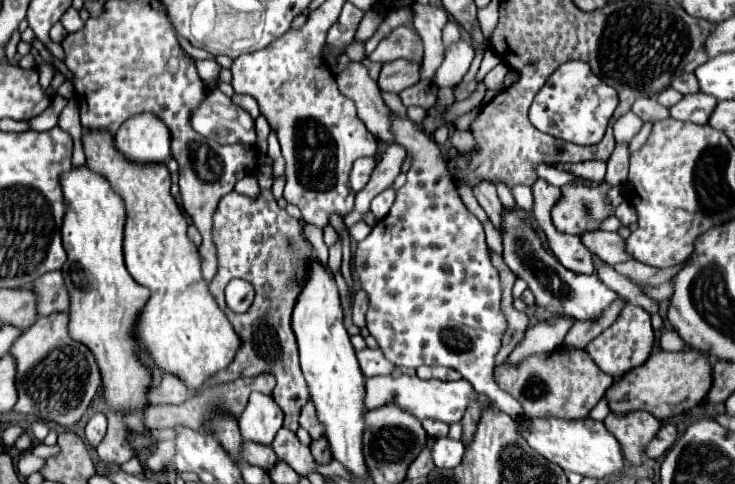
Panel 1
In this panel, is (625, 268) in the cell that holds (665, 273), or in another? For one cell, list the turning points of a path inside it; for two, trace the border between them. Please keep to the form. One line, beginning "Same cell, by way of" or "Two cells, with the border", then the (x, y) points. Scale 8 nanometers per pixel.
Same cell, by way of (654, 280)

